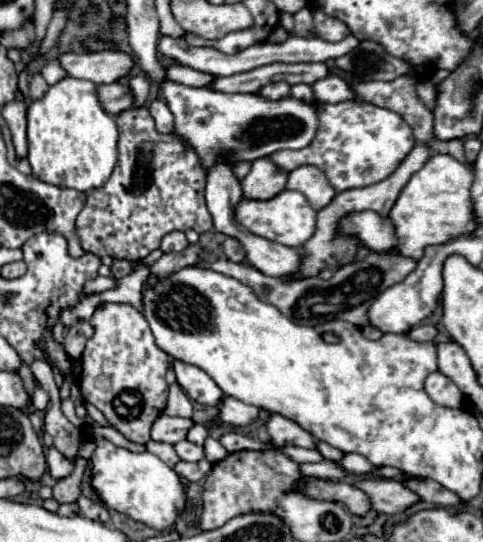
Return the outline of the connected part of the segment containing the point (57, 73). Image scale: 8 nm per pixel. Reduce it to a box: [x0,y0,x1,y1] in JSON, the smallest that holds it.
[42,58,66,84]

